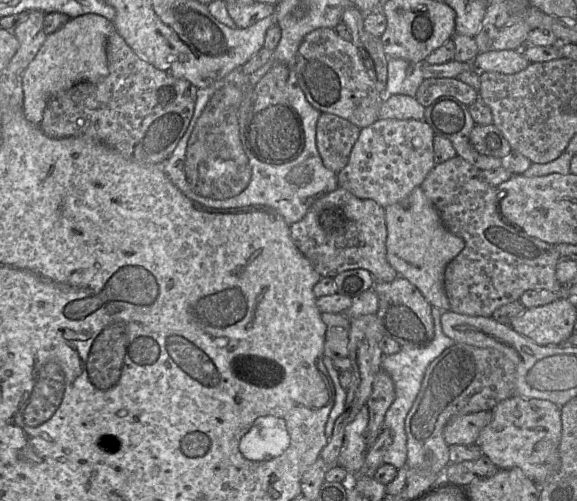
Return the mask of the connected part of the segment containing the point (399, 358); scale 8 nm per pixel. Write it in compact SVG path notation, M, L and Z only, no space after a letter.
M432 306L432 316L434 320L434 337L431 343L423 348L402 347L395 354L382 355L381 369L386 371L392 378L395 388L395 399L388 408L382 429L387 428L392 435L392 444L383 454L384 463L392 464L397 469L402 468L407 460L407 436L405 432L405 418L411 409L422 384L425 372L429 364L439 357L446 349L453 346L455 341L446 336L441 326L441 315L445 310Z

